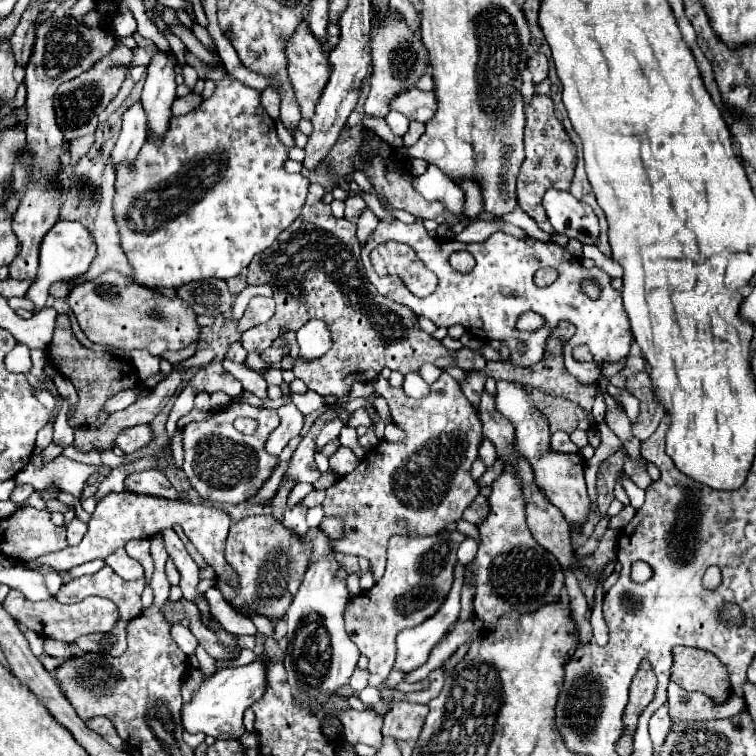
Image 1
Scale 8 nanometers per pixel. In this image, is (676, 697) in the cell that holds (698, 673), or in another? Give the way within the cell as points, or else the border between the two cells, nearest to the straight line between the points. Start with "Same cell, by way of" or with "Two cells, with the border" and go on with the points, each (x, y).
Two cells, with the border (671, 679), (679, 687), (685, 689), (685, 691), (704, 693), (715, 705), (722, 705), (733, 693)

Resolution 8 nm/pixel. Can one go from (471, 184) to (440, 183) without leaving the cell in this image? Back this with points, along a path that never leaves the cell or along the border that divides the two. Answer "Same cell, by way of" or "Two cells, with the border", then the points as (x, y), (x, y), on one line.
Two cells, with the border (456, 181), (456, 186), (459, 186), (464, 193), (463, 215), (470, 220)

